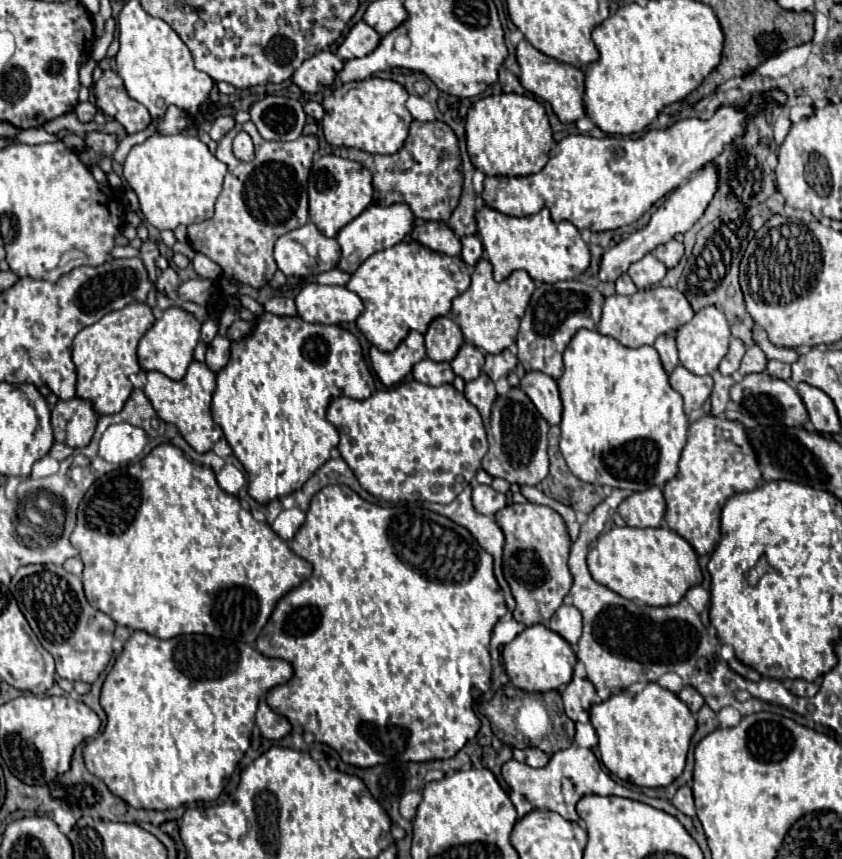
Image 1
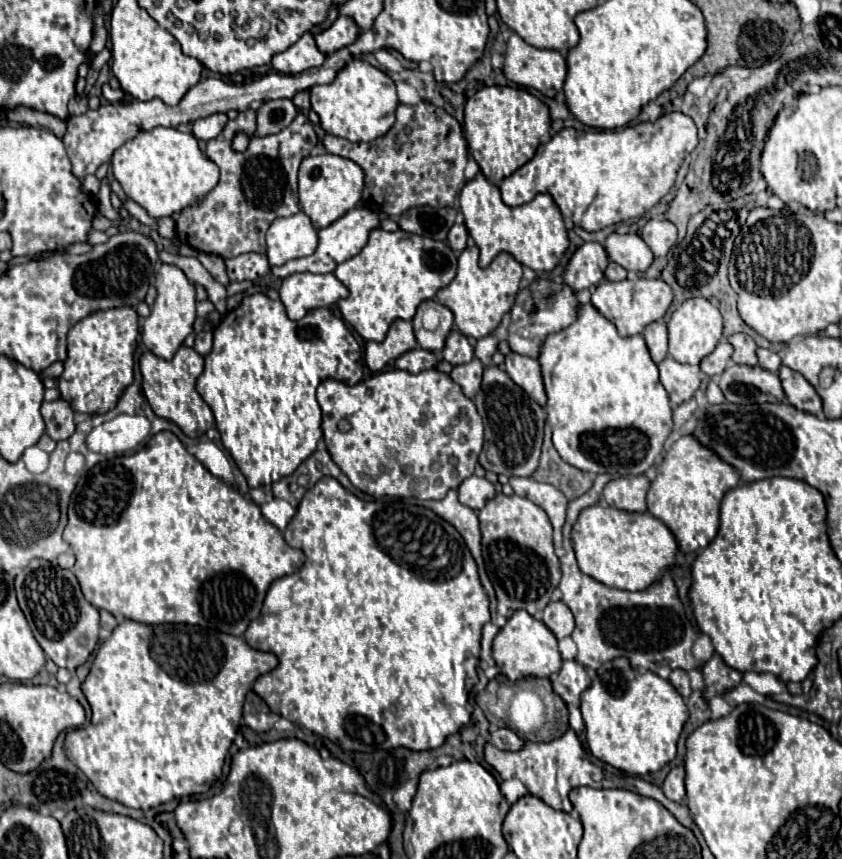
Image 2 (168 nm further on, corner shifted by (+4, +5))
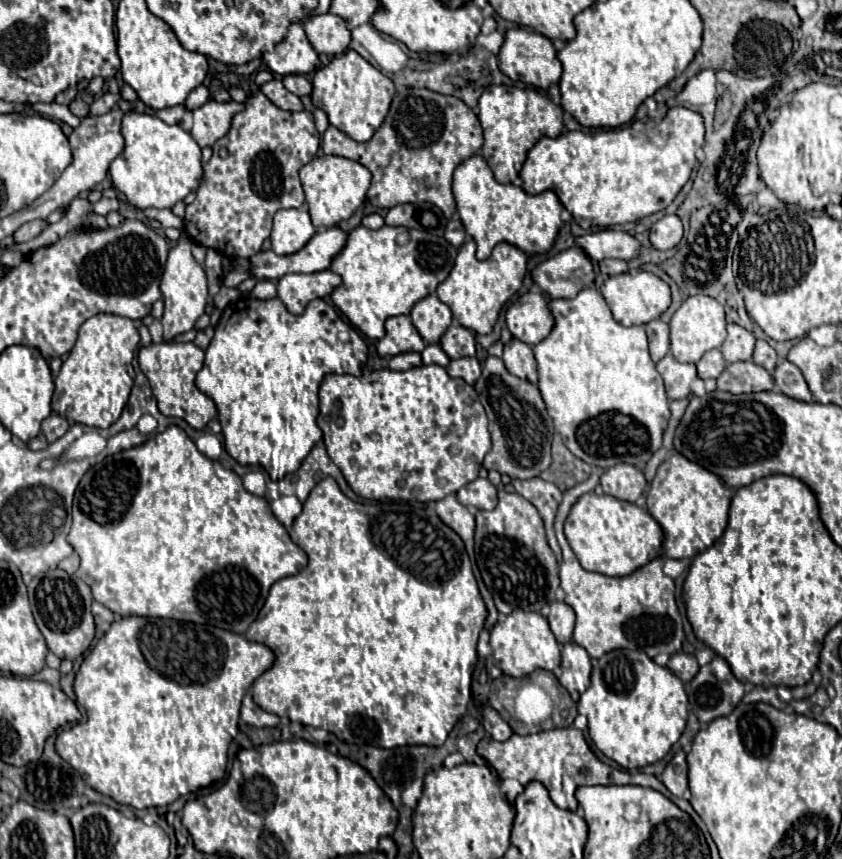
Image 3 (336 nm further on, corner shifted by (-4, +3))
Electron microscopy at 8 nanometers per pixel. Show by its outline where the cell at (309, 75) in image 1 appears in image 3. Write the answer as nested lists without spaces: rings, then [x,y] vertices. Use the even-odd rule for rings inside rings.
[[[298,22],[288,26],[284,42],[276,44],[272,52],[262,54],[262,62],[280,76],[288,74],[308,74],[320,66],[316,50],[310,46],[304,28]]]

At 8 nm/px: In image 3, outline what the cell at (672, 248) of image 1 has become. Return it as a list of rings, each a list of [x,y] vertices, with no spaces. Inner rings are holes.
[[[676,214],[662,216],[650,228],[650,242],[658,250],[670,250],[682,240],[682,222]]]

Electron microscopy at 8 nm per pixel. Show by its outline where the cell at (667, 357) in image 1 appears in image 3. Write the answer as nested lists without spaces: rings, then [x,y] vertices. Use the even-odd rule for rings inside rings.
[[[660,318],[648,322],[646,326],[646,334],[648,334],[648,344],[650,344],[650,356],[654,362],[658,362],[660,358],[664,358],[670,350],[670,338],[668,338],[668,324],[662,322]]]

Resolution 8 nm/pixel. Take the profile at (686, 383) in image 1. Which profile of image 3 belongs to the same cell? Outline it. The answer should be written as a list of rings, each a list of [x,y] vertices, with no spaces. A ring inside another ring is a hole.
[[[666,354],[658,364],[656,370],[662,374],[664,378],[664,386],[666,386],[666,394],[670,400],[678,400],[678,398],[688,398],[690,392],[690,384],[692,380],[696,380],[696,366],[694,364],[684,364],[678,362],[672,354]]]

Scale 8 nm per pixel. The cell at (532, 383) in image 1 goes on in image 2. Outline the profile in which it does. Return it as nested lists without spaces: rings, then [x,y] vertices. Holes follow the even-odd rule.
[[[512,352],[514,356],[506,356],[504,362],[504,370],[506,374],[532,398],[536,400],[542,408],[544,408],[544,380],[540,380],[540,364],[538,360],[530,358],[530,356],[522,356]]]

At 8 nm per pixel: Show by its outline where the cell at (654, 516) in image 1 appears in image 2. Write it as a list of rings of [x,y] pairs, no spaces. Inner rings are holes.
[[[646,476],[618,478],[604,488],[602,502],[624,512],[644,512],[648,488],[650,480]]]

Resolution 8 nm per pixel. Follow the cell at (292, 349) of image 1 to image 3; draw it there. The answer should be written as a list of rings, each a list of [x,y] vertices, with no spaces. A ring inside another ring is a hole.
[[[240,298],[228,304],[216,324],[216,334],[206,348],[204,366],[196,376],[196,386],[210,396],[218,408],[226,452],[244,466],[264,468],[272,480],[296,472],[312,446],[322,438],[316,424],[318,386],[326,374],[360,376],[368,348],[360,334],[346,324],[324,300],[312,300],[300,316],[290,314],[278,298]]]

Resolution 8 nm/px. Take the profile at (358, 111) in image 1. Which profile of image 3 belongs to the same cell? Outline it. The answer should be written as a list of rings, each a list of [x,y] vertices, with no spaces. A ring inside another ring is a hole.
[[[346,50],[344,54],[334,56],[330,64],[320,66],[312,78],[312,104],[328,114],[332,126],[358,142],[372,138],[376,128],[384,122],[394,92],[392,80],[364,60],[356,50]]]

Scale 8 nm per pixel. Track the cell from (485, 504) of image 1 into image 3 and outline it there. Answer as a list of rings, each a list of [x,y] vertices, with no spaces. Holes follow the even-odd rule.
[[[476,478],[474,482],[460,488],[456,498],[460,504],[472,506],[476,510],[492,510],[498,502],[496,488],[486,478]]]

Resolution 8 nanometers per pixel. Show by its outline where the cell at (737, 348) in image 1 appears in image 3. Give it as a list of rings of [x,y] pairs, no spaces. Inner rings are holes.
[[[710,350],[708,354],[704,354],[704,358],[700,358],[700,362],[696,362],[696,370],[702,380],[718,378],[724,368],[726,368],[726,360],[722,358],[720,350]]]

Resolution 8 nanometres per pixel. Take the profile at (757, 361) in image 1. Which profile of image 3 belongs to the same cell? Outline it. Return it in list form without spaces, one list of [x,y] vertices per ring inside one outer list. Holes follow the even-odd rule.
[[[728,324],[728,336],[724,344],[720,346],[720,352],[724,354],[726,362],[740,362],[740,360],[752,360],[756,338],[752,332],[738,324]]]

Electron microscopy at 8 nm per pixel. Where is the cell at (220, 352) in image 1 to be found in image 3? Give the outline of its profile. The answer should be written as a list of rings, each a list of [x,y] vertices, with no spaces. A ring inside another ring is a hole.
[[[206,326],[204,330],[198,330],[194,344],[196,344],[196,346],[200,346],[202,350],[206,350],[206,346],[208,346],[208,344],[210,344],[210,340],[212,340],[212,336],[214,336],[214,328],[212,328],[212,326]]]

